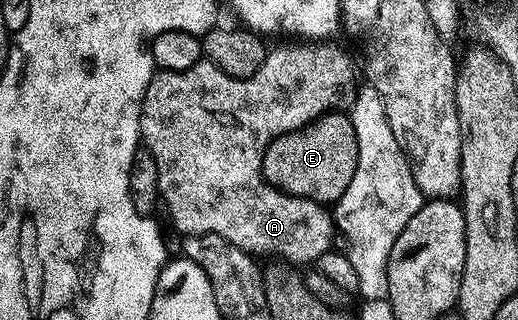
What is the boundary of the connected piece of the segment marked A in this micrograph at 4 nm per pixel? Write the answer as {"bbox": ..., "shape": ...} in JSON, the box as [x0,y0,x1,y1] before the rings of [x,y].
{"bbox":[138,43,356,267],"shape":[[[322,43],[317,47],[310,47],[314,49],[274,49],[271,48],[269,52],[266,54],[266,58],[264,59],[264,63],[260,67],[260,71],[256,71],[256,75],[252,75],[251,77],[230,77],[224,71],[220,71],[217,67],[212,64],[211,61],[207,61],[205,59],[198,61],[192,67],[188,67],[188,71],[158,71],[155,72],[154,77],[148,83],[148,91],[144,95],[144,99],[142,100],[142,110],[140,111],[140,115],[138,118],[140,119],[140,141],[141,144],[145,147],[146,150],[152,155],[152,159],[156,159],[156,171],[158,172],[158,191],[160,194],[161,204],[166,205],[166,209],[170,212],[170,221],[175,225],[176,228],[179,229],[179,234],[185,235],[187,237],[191,237],[192,235],[204,235],[205,233],[215,233],[216,235],[220,235],[224,238],[228,243],[232,243],[236,247],[240,247],[241,249],[245,249],[247,253],[251,255],[259,255],[258,253],[274,253],[270,255],[277,255],[279,258],[285,259],[299,267],[306,267],[306,264],[317,262],[317,259],[320,255],[324,255],[325,253],[331,252],[332,245],[330,245],[330,240],[335,239],[336,237],[336,228],[335,224],[332,220],[331,214],[328,212],[327,206],[320,205],[316,201],[309,201],[308,199],[304,199],[303,197],[294,197],[291,193],[283,193],[282,190],[277,189],[274,185],[269,185],[267,183],[265,177],[262,176],[262,160],[264,159],[264,151],[266,148],[270,146],[270,142],[274,140],[275,136],[279,133],[287,133],[288,131],[292,131],[293,129],[299,129],[301,125],[307,125],[308,122],[314,121],[316,118],[322,116],[324,113],[328,113],[334,110],[342,111],[347,108],[354,99],[356,92],[356,84],[354,85],[354,69],[350,66],[350,61],[345,57],[344,54],[341,53],[340,50],[330,46],[330,43]]]}

